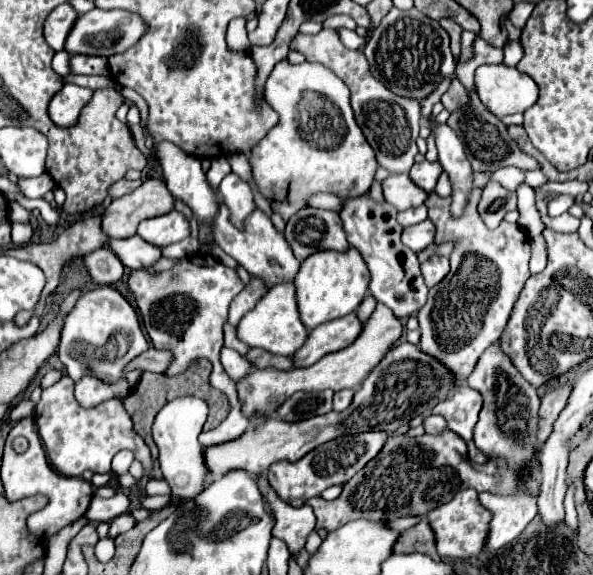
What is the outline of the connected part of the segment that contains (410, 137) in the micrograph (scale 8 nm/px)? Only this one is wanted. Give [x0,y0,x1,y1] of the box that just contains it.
[291,29,421,173]

